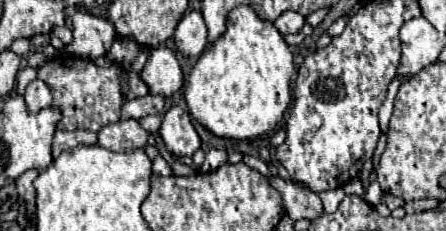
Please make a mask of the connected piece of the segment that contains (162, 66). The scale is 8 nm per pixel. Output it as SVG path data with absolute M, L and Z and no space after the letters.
M166 46L154 48L140 72L140 78L148 84L150 94L172 96L182 88L182 70L174 52Z

